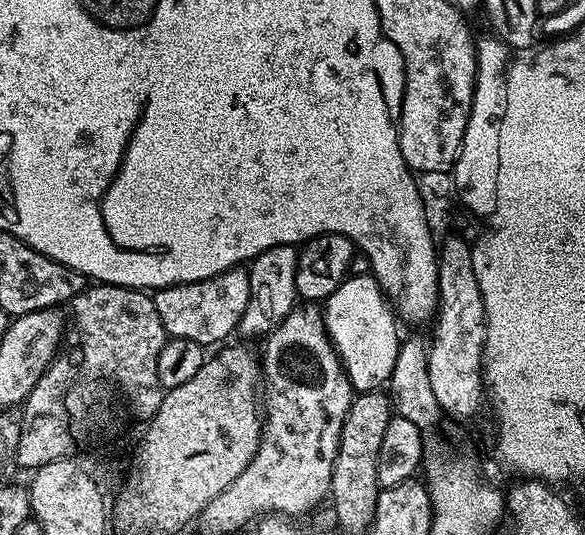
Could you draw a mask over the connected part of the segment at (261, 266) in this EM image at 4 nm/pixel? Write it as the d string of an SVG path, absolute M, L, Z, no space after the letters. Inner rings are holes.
M281 244L262 251L248 266L249 296L245 312L241 315L236 332L244 340L265 337L287 317L296 306L298 295L295 290L295 274L299 249L292 244Z

